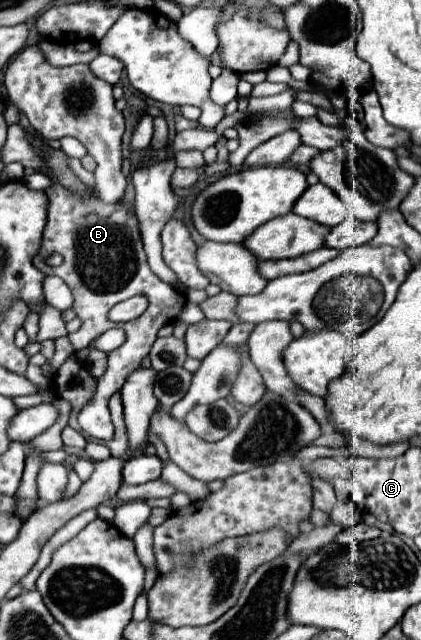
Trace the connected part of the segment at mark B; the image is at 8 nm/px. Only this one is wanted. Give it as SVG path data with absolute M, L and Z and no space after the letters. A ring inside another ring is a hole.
M53 181L53 187L47 189L47 197L49 197L49 219L43 231L43 247L39 255L33 259L33 265L45 275L61 277L73 291L75 297L73 309L77 317L83 321L83 325L79 331L69 335L71 343L87 347L95 337L103 335L107 329L113 327L123 329L127 335L121 347L107 353L107 369L97 379L95 399L79 413L79 425L85 433L89 433L95 439L111 439L113 423L107 409L109 397L121 391L131 371L141 367L143 357L149 355L149 349L157 339L157 331L179 317L187 299L181 297L177 289L163 283L149 269L147 255L143 251L141 235L137 229L137 219L127 213L125 201L115 205L101 203L97 191L91 191L91 195L77 199L67 189L59 187L57 181ZM51 253L63 255L63 263L59 267L47 267L47 255ZM135 295L145 295L149 299L149 307L141 315L141 321L129 321L125 325L111 323L107 319L109 309L115 303Z

